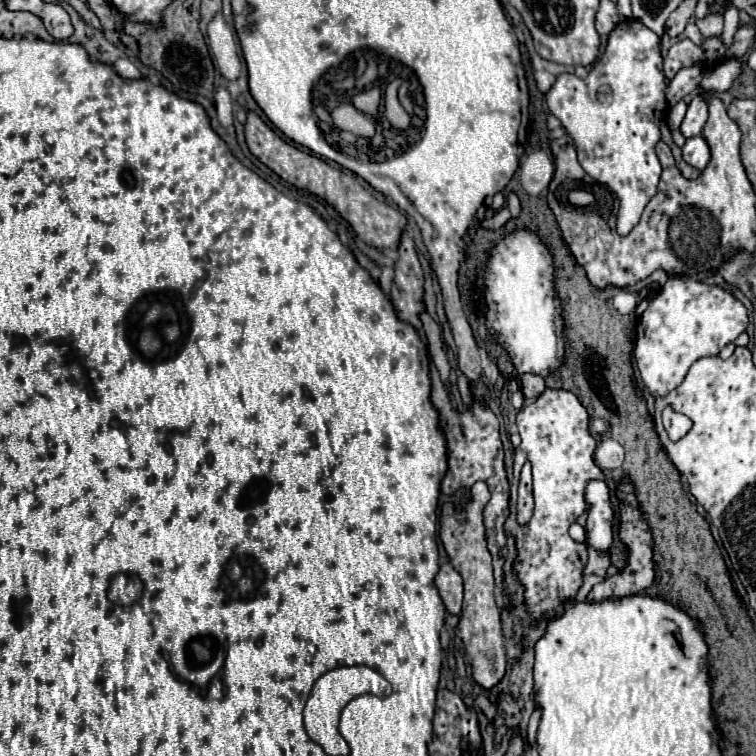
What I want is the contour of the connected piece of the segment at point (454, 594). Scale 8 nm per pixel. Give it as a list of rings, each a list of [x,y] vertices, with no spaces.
[[[442,564],[440,572],[436,574],[436,586],[440,592],[440,598],[444,600],[450,614],[460,614],[462,610],[462,578],[452,568],[452,564]]]

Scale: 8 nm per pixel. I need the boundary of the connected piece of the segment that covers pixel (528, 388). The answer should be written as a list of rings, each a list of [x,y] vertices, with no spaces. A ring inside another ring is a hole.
[[[522,374],[520,376],[520,390],[522,390],[526,400],[534,400],[546,390],[544,378],[538,374]]]

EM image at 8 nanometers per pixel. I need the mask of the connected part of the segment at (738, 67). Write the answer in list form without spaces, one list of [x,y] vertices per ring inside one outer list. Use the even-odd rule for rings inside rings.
[[[730,58],[724,64],[720,64],[716,70],[706,72],[704,78],[700,80],[700,88],[710,94],[726,92],[732,86],[732,82],[740,78],[740,74],[742,74],[742,64],[734,58]]]

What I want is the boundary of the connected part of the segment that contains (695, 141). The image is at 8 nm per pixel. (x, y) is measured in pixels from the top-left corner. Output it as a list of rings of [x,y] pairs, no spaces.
[[[704,136],[688,138],[684,148],[682,148],[682,156],[690,166],[694,166],[698,170],[704,170],[706,164],[710,162],[710,148],[708,148]]]

